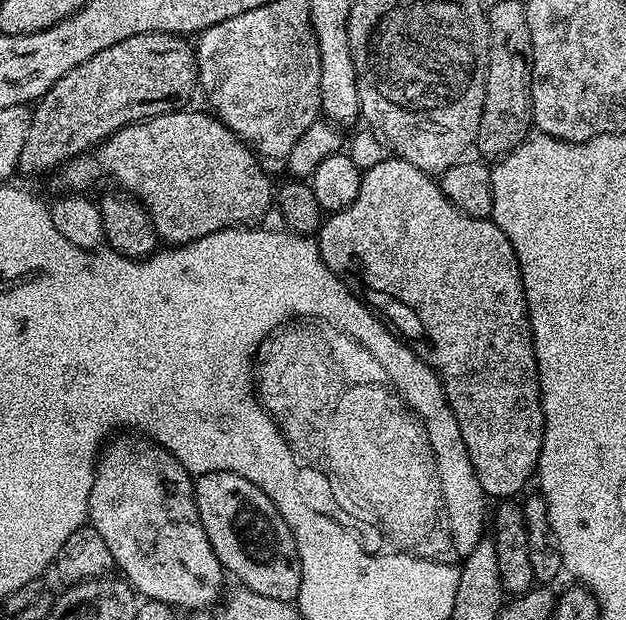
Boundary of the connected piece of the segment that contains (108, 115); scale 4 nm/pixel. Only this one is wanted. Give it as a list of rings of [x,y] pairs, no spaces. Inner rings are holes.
[[[168,32],[136,34],[132,38],[124,38],[124,42],[116,42],[116,46],[108,46],[108,50],[100,50],[100,54],[88,58],[88,62],[80,62],[80,66],[76,66],[76,70],[68,70],[68,74],[64,74],[64,78],[60,78],[60,82],[56,82],[56,86],[49,88],[42,96],[42,99],[33,105],[30,125],[28,126],[28,138],[24,138],[24,150],[20,150],[18,172],[21,175],[34,176],[37,172],[48,171],[49,168],[59,169],[62,165],[65,165],[67,160],[72,160],[75,156],[81,156],[82,153],[91,151],[95,146],[101,144],[103,140],[111,136],[113,132],[120,131],[127,124],[140,120],[150,120],[153,116],[162,116],[166,112],[176,112],[185,109],[189,105],[186,103],[193,98],[194,91],[197,90],[198,84],[200,85],[198,53],[195,45],[191,41],[189,44],[186,40],[189,39]]]

